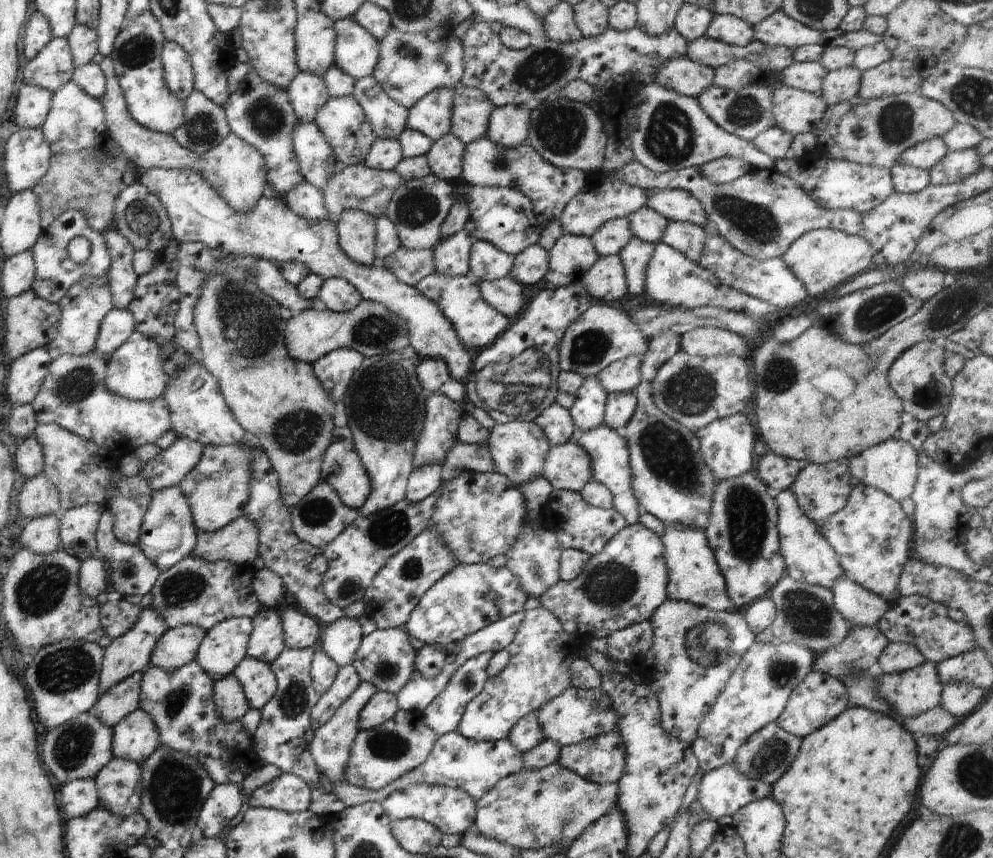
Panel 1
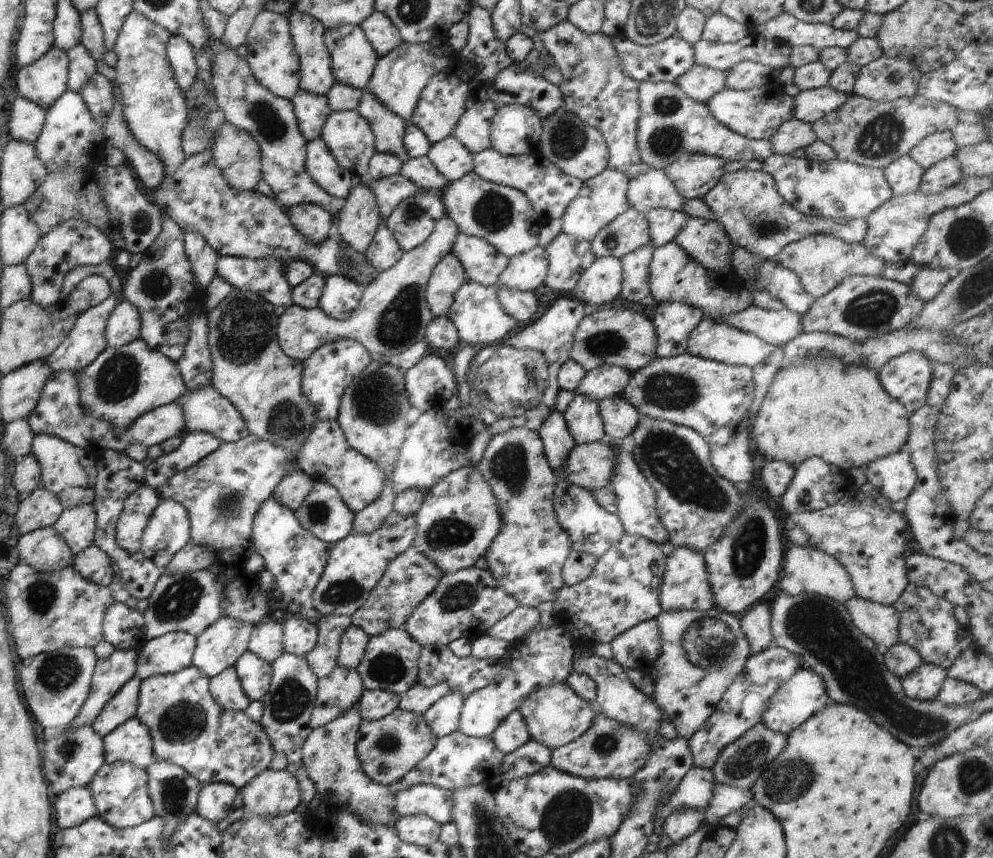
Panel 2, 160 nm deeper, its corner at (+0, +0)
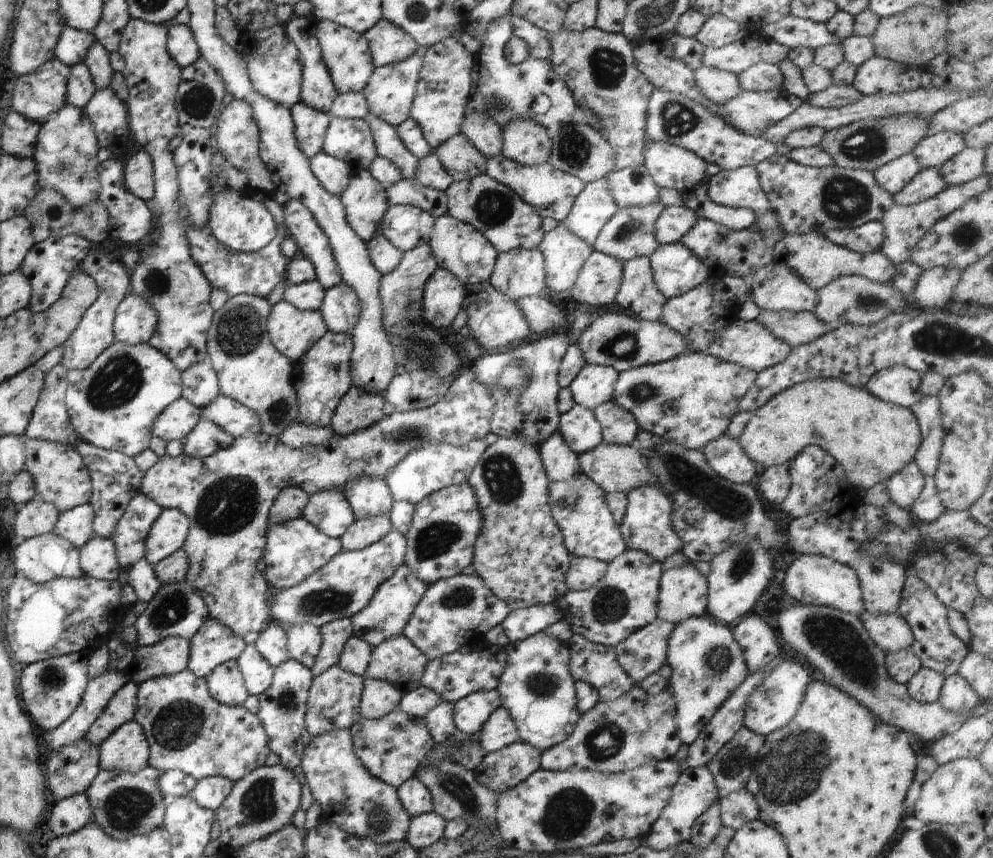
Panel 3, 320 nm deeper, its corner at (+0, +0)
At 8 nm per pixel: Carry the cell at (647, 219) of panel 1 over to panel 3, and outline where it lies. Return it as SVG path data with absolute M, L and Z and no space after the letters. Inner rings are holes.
M664 207L655 222L655 237L661 245L681 242L682 237L696 224L697 214L688 207Z

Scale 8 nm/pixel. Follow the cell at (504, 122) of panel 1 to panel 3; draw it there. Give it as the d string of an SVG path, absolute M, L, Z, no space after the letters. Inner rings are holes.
M514 119L502 129L502 152L522 166L535 167L549 159L552 141L546 129L530 119Z

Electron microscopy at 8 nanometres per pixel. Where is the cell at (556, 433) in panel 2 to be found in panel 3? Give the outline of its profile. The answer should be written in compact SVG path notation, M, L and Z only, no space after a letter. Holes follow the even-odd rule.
M554 433L541 444L539 453L548 477L551 515L562 533L567 551L572 556L592 557L607 563L618 558L627 546L619 524L608 508L605 490L584 474L578 455L564 442L560 433Z

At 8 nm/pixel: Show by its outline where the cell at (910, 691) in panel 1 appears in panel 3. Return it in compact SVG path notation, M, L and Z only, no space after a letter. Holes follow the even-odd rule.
M921 666L907 682L907 690L910 696L920 704L938 703L944 679L935 670Z

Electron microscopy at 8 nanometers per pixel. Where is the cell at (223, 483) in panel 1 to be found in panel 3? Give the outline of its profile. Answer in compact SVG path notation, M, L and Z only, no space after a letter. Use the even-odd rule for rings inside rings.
M472 369L452 381L448 394L440 402L421 409L386 412L368 428L347 435L332 435L328 442L318 446L293 449L284 446L278 437L262 432L257 435L236 437L232 446L220 449L209 457L194 458L186 453L171 457L163 455L150 467L141 480L140 493L149 496L163 509L176 509L189 518L189 533L182 549L187 554L189 569L185 580L204 601L208 618L220 620L246 644L254 644L260 632L269 625L271 606L266 592L270 584L256 569L258 558L264 555L268 528L268 514L283 488L299 486L309 496L320 491L344 491L349 482L362 477L384 479L395 466L411 452L428 446L446 443L452 447L468 446L470 441L484 439L490 434L489 422L493 417L495 398Z

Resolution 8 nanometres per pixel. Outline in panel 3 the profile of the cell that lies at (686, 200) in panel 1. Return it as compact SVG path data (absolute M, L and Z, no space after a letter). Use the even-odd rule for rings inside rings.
M643 164L614 170L607 174L605 181L620 209L648 206L659 201L660 188Z

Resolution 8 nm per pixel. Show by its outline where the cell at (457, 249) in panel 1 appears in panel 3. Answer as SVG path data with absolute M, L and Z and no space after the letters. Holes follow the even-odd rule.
M438 267L423 288L423 320L434 329L450 328L463 306L465 286Z

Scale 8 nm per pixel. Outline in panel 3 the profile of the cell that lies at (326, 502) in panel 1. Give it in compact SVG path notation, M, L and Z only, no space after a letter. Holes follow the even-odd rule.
M320 491L309 496L303 517L320 532L340 538L356 520L351 504L342 491Z

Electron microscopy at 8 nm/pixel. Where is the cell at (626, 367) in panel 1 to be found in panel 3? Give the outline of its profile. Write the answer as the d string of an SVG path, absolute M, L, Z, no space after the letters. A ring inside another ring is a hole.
M585 364L569 386L575 404L594 410L598 405L612 401L618 375L612 367Z

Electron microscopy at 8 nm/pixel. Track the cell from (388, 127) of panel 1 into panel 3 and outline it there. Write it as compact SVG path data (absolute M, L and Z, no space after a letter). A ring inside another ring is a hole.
M370 112L364 120L372 131L377 155L393 162L400 169L404 179L417 181L419 158L398 138L397 127L393 127Z

